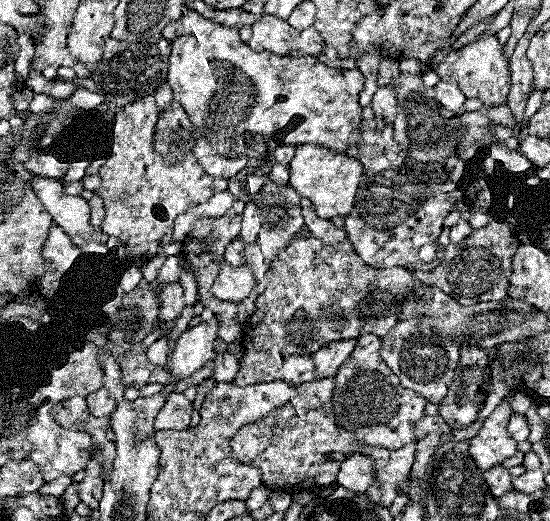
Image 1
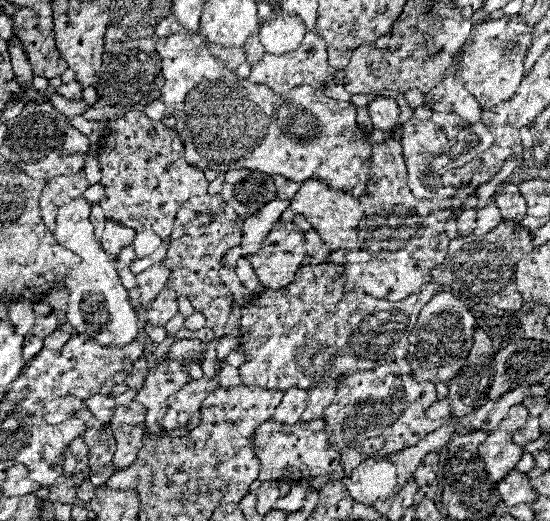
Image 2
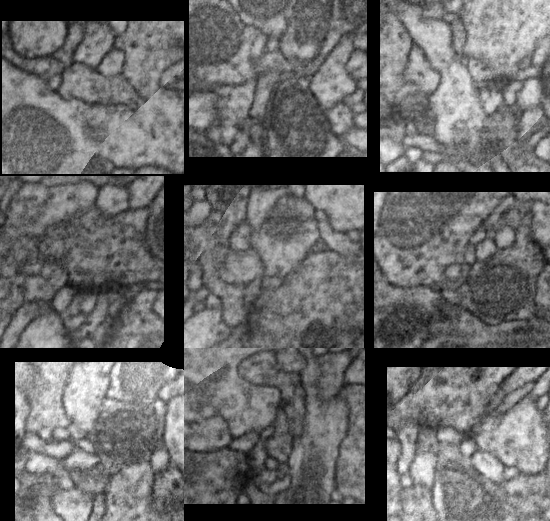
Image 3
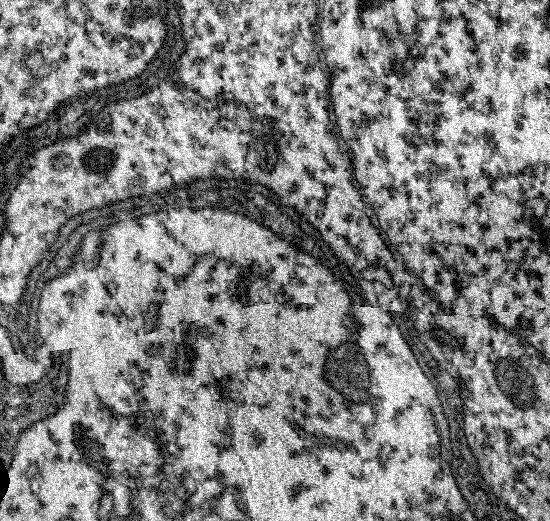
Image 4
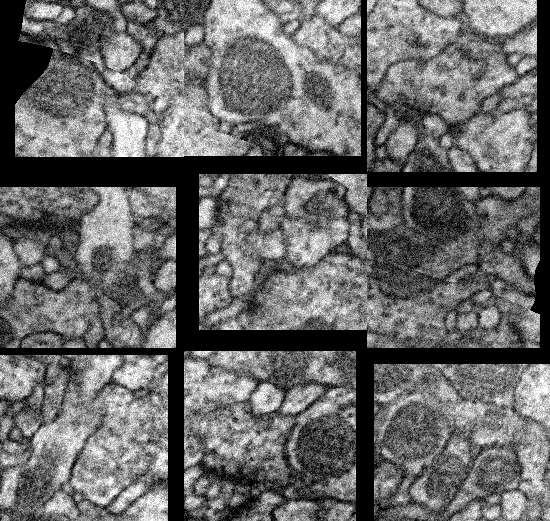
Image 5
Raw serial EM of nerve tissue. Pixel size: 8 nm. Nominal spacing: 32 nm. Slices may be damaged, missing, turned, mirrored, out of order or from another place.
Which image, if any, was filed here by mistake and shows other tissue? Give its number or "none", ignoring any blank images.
4

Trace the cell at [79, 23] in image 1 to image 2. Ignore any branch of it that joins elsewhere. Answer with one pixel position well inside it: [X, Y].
[80, 16]

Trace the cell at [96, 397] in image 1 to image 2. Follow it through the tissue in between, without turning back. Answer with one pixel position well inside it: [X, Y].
[101, 406]

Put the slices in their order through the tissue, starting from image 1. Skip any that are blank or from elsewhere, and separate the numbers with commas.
1, 3, 5, 2

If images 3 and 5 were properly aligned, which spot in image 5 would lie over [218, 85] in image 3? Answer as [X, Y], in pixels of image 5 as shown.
[321, 497]

